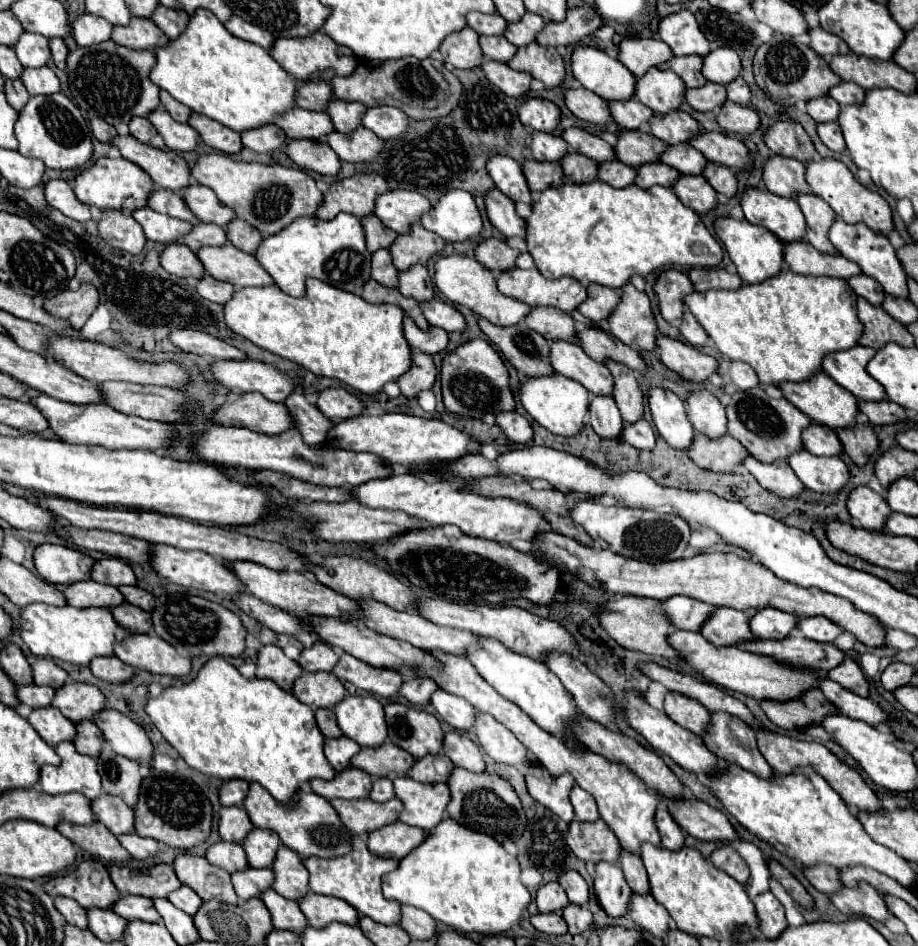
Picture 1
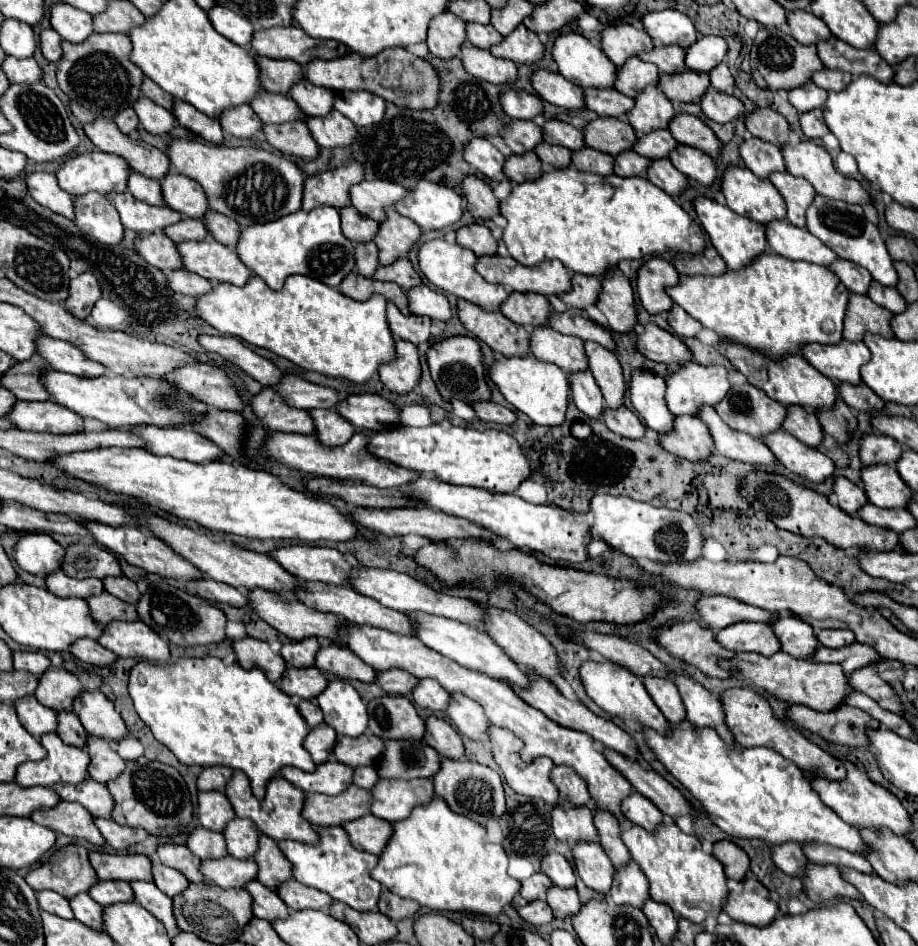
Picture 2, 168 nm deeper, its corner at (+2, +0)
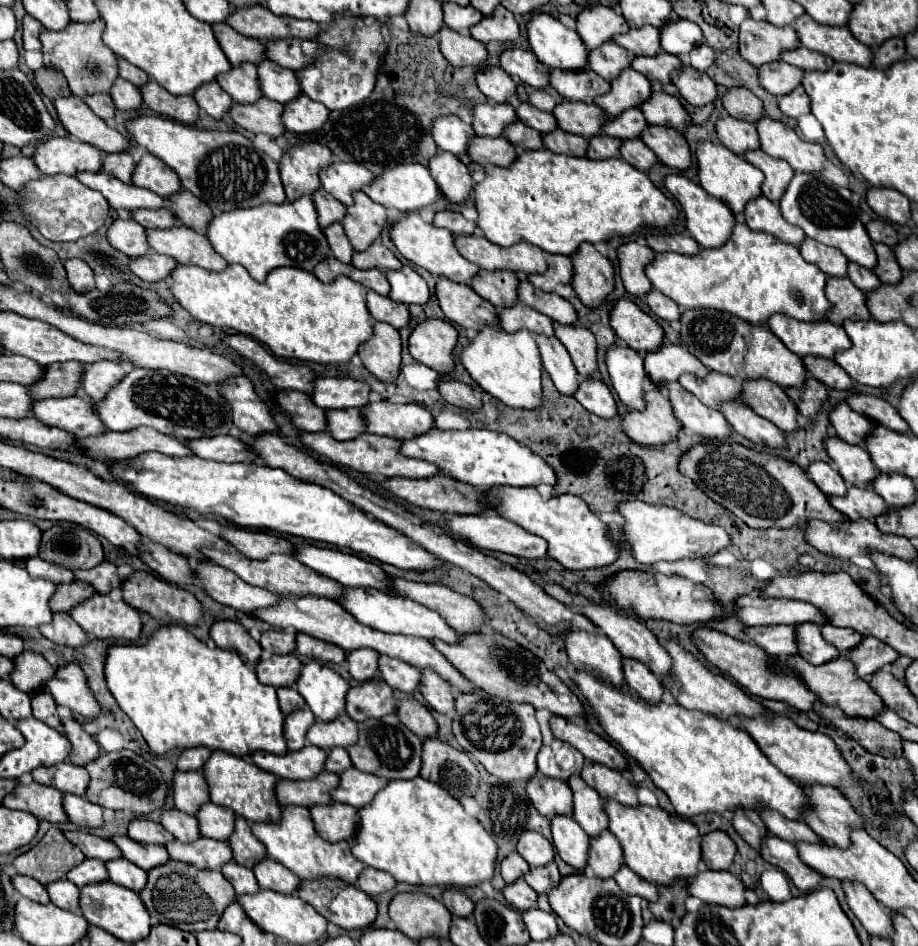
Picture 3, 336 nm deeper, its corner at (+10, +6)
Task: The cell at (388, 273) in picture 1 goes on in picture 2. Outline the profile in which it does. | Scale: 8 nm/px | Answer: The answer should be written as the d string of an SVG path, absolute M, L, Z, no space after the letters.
M367 241L367 243L357 243L355 245L355 263L361 275L373 277L373 271L377 269L377 245Z

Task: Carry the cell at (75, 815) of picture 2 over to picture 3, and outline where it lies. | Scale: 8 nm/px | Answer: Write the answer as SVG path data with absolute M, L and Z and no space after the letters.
M35 781L29 785L19 783L19 787L3 799L3 805L9 809L29 811L41 821L69 823L69 817L63 811L63 793L53 787L39 785Z

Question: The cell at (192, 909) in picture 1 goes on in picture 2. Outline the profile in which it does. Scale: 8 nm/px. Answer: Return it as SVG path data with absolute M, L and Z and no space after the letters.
M151 859L151 871L153 871L153 883L157 883L157 887L161 891L165 891L165 895L169 895L169 897L177 895L177 891L181 891L189 885L185 875L181 875L177 869L165 867L157 859Z

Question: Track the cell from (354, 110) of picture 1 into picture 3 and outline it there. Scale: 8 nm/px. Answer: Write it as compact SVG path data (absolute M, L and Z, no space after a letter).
M265 59L261 65L257 65L259 81L261 81L261 93L273 101L287 103L291 99L297 99L301 95L301 83L297 81L295 71L279 67L277 63Z

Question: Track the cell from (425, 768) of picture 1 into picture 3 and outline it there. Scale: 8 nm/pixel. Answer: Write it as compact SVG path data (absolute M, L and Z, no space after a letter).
M387 715L383 719L367 719L359 723L359 743L349 747L353 767L365 773L373 773L387 779L415 779L421 769L421 749L423 741L409 731L397 715Z

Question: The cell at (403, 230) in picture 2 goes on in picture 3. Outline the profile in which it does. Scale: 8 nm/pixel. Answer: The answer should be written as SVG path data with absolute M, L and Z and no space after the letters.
M363 191L353 193L355 205L347 207L347 215L343 219L345 233L355 247L355 251L365 251L369 245L381 239L381 231L389 227L389 217L383 205L377 205Z

